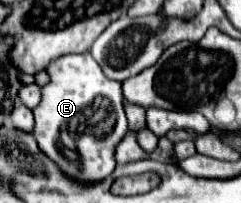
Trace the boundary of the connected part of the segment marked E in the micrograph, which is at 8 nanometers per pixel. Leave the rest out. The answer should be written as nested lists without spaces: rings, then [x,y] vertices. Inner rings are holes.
[[[89,52],[65,54],[47,66],[49,82],[41,86],[41,102],[33,110],[33,134],[39,148],[69,176],[91,182],[115,168],[115,146],[127,134],[121,84],[103,76]]]

